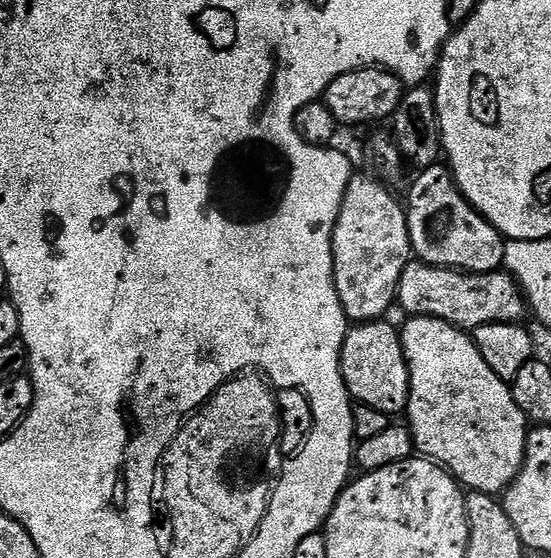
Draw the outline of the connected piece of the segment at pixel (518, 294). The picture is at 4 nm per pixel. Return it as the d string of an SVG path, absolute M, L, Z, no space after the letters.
M415 258L409 260L406 270L402 270L402 278L398 282L398 290L396 291L396 304L402 311L408 312L404 314L407 314L409 317L429 316L430 318L436 318L442 322L446 322L447 324L453 324L456 328L462 328L465 330L471 330L478 326L482 326L483 324L514 324L523 321L522 318L524 316L524 312L526 316L526 301L524 294L520 291L516 281L513 280L507 272L503 270L497 270L495 272L461 272L454 268L439 268L433 264L423 264L422 261Z

